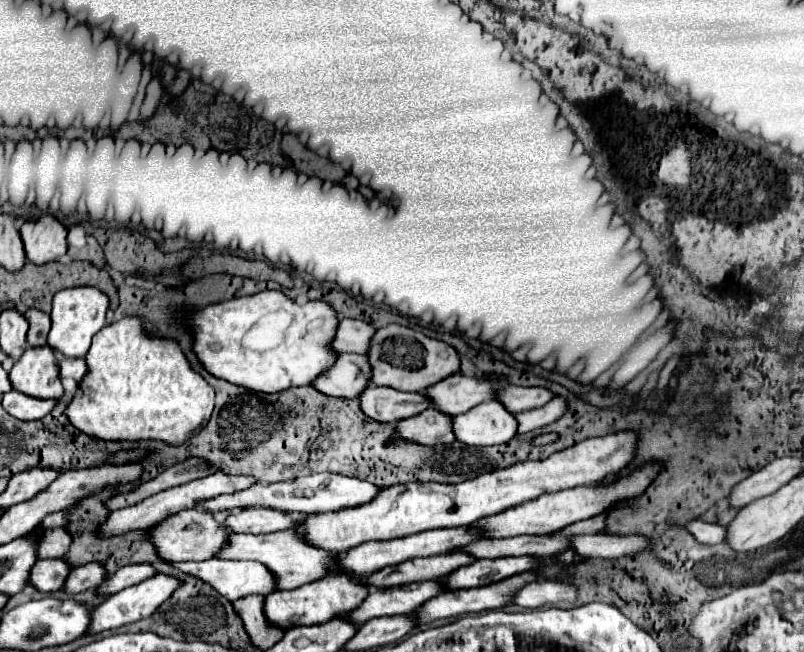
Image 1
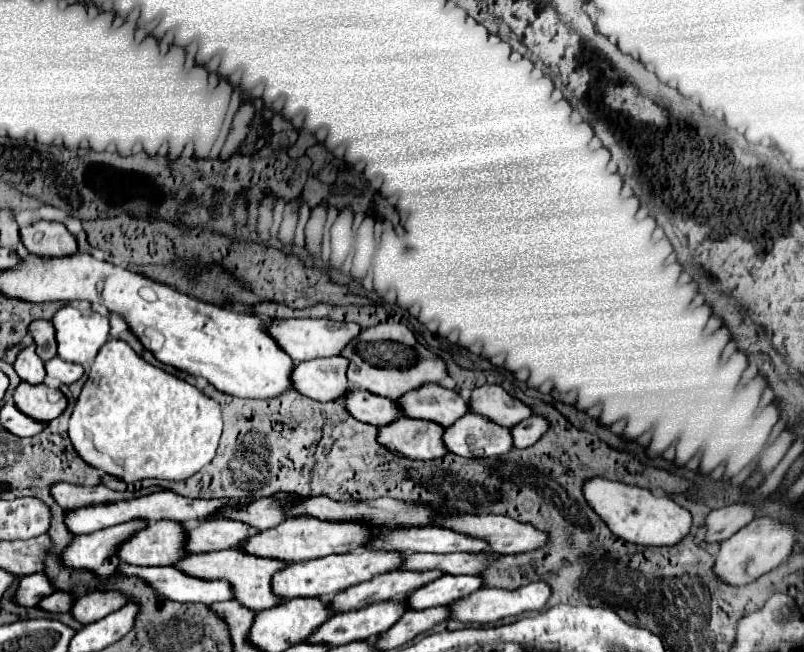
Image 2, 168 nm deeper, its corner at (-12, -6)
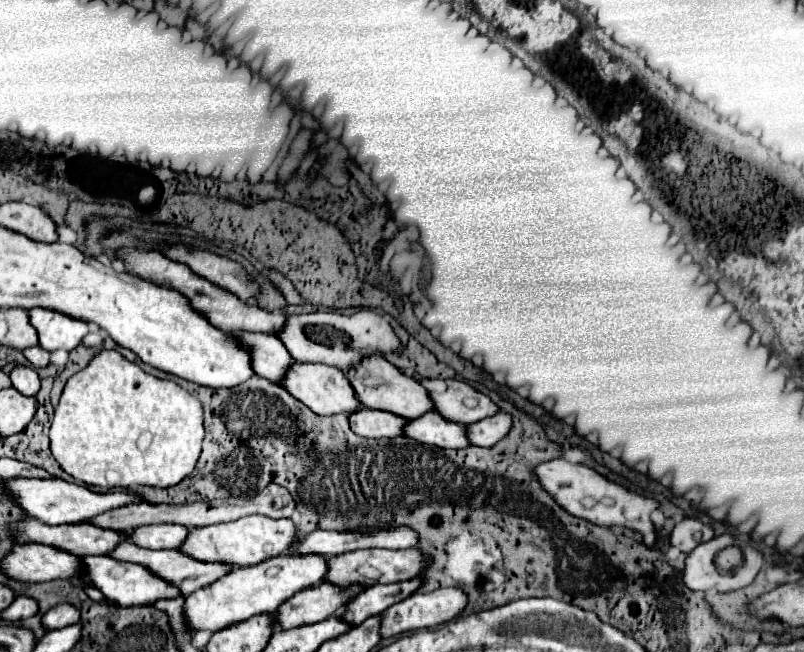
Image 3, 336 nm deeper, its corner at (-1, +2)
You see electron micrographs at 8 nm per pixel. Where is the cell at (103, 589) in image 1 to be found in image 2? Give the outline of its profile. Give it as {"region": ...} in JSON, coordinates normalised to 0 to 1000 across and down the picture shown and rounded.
{"region":[[[116,906],[116,910],[108,910],[106,916],[98,916],[88,940],[96,952],[108,959],[146,937],[158,925],[158,919],[160,916],[155,916],[155,910],[148,910],[148,906]]]}

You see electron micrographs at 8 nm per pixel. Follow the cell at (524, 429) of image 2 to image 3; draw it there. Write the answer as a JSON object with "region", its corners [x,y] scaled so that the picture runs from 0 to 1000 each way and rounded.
{"region":[[[617,633],[614,640],[604,640],[592,646],[590,652],[580,652],[580,670],[585,670],[585,683],[612,686],[634,661],[634,637]]]}

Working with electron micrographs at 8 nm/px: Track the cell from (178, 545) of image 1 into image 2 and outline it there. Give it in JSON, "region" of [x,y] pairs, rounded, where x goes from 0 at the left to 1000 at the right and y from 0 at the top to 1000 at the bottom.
{"region":[[[193,799],[148,839],[150,860],[160,867],[215,867],[233,854],[233,811],[223,799]]]}

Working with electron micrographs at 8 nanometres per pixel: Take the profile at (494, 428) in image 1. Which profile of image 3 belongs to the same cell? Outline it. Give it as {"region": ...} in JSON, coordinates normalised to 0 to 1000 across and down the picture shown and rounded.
{"region":[[[540,630],[527,633],[525,640],[517,640],[515,646],[507,646],[505,658],[500,658],[500,667],[520,679],[542,683],[552,689],[575,689],[585,683],[580,673],[580,652],[555,646]]]}

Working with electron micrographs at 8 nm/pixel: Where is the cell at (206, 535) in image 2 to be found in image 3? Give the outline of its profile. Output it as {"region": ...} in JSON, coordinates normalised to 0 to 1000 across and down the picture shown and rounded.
{"region":[[[197,802],[197,805],[174,805],[157,817],[162,817],[162,830],[167,836],[179,842],[221,842],[234,821],[234,808]]]}

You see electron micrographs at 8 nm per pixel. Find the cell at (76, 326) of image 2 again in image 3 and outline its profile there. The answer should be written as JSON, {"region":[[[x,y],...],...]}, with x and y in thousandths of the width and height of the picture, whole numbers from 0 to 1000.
{"region":[[[37,474],[35,486],[37,498],[47,511],[50,532],[57,538],[70,535],[90,538],[100,529],[102,517],[109,511],[109,498],[104,492],[95,492],[77,480],[65,480],[60,474]]]}

